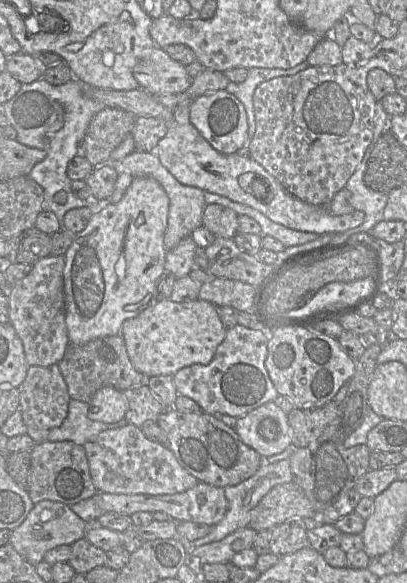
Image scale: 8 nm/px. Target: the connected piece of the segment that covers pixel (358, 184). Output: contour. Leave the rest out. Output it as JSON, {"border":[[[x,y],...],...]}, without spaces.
{"border":[[[371,141],[362,161],[345,185],[345,188],[351,192],[351,206],[365,214],[363,223],[353,228],[353,237],[371,233],[373,227],[383,220],[383,211],[388,200],[389,194],[376,192],[370,189],[364,182],[368,159],[374,147],[375,144],[372,144]]]}

